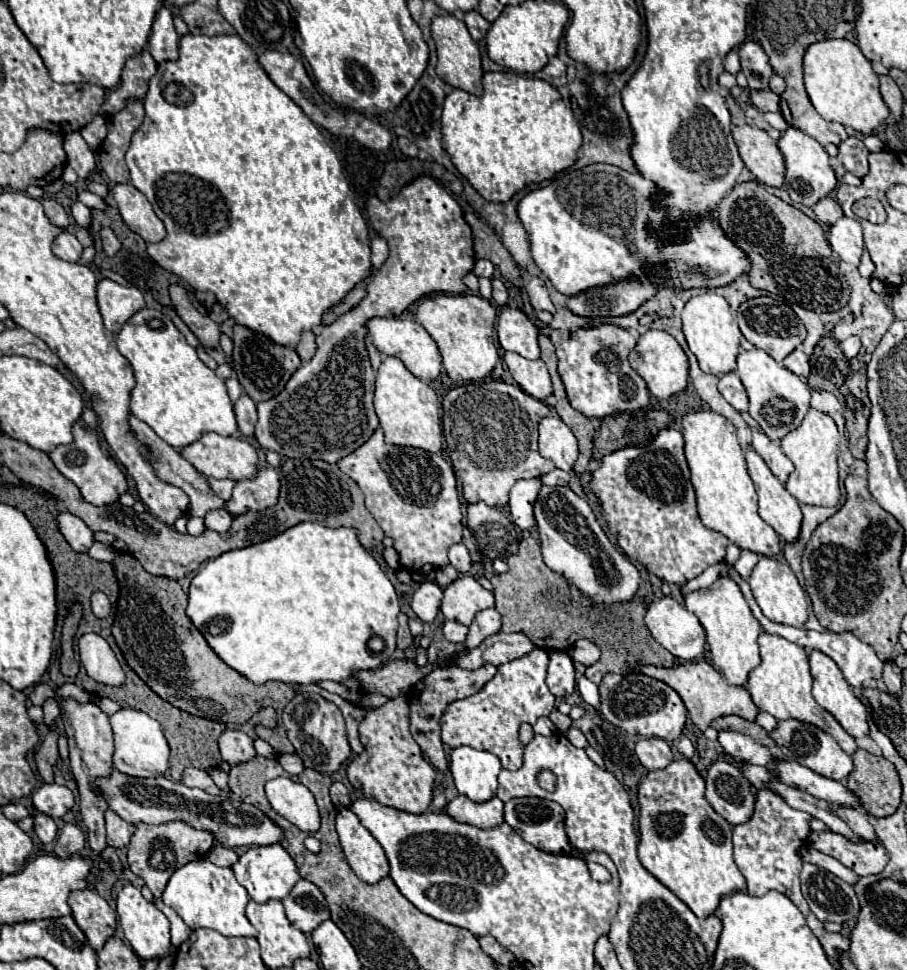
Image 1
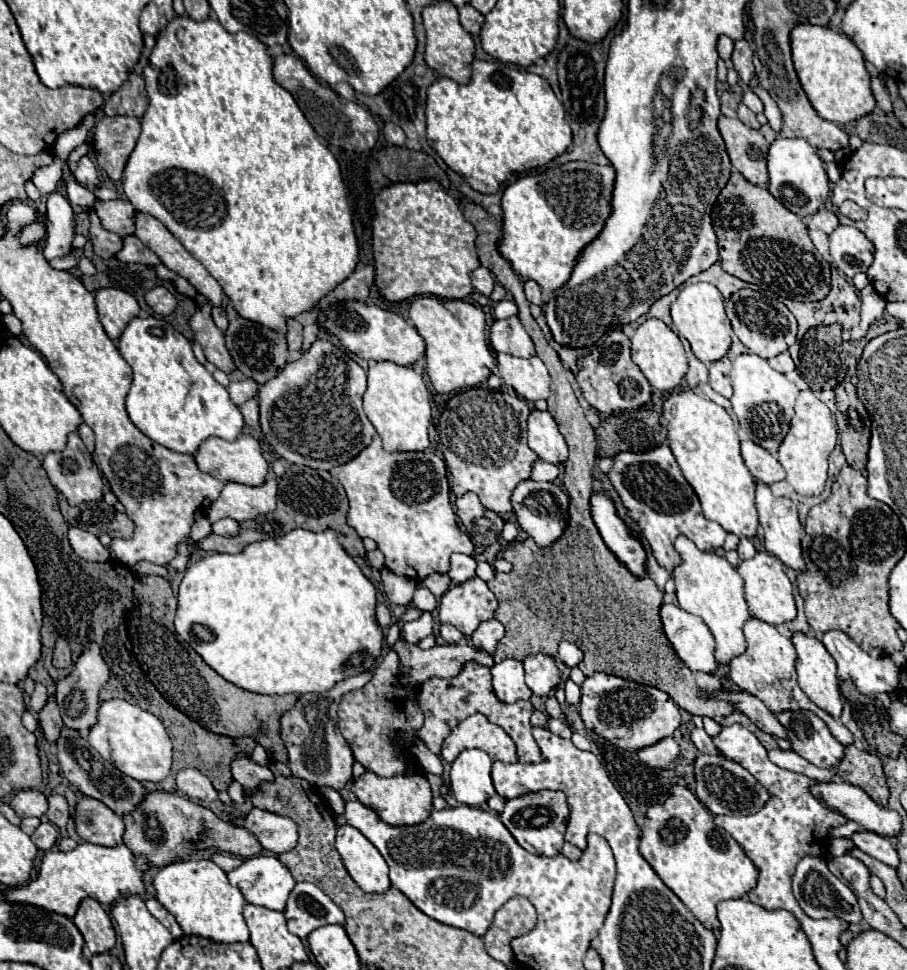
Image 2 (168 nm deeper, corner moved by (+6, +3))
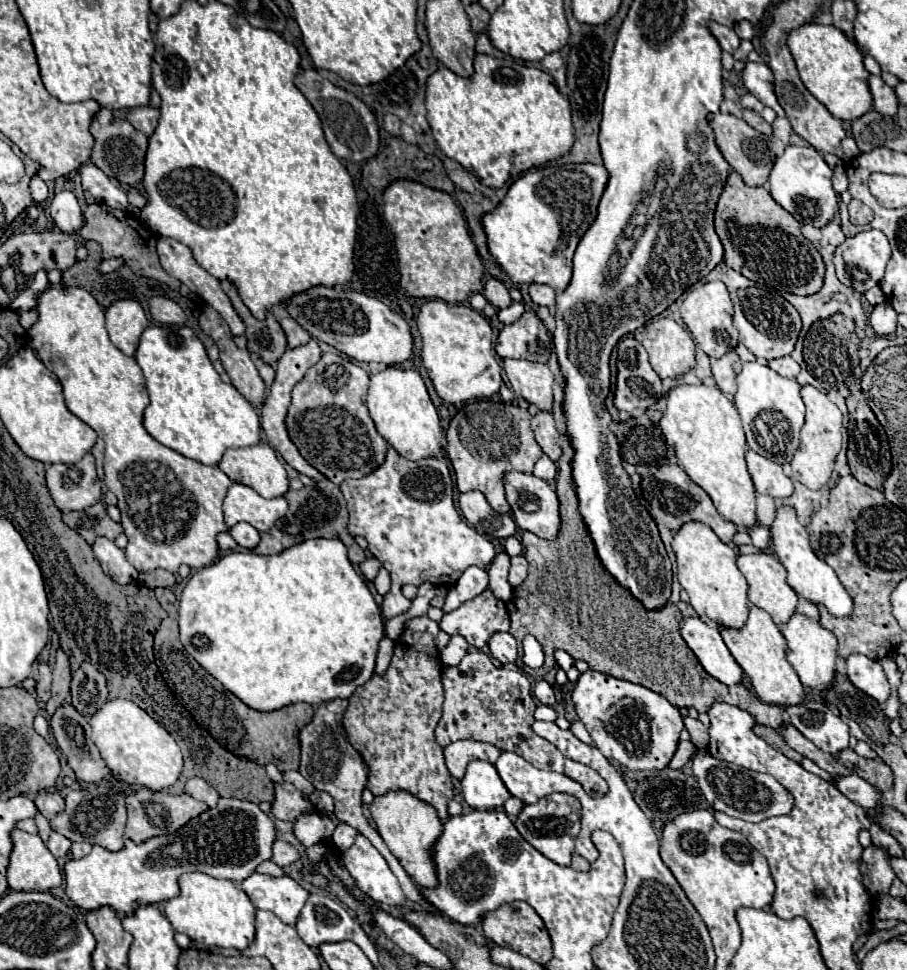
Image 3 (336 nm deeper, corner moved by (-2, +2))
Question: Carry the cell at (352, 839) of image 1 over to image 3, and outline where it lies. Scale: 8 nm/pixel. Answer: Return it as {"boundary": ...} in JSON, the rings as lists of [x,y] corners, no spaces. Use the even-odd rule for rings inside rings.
{"boundary":[[[356,835],[352,847],[344,851],[342,863],[350,871],[356,885],[374,901],[386,905],[402,905],[406,901],[404,891],[386,859],[364,835]]]}

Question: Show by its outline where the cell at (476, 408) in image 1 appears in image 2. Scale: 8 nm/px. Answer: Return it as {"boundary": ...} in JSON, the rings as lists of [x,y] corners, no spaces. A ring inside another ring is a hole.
{"boundary":[[[466,390],[448,400],[440,416],[440,450],[450,472],[450,486],[456,496],[476,492],[480,502],[496,512],[508,514],[514,486],[530,478],[532,464],[538,456],[526,444],[526,418],[530,410],[518,396],[494,390]]]}

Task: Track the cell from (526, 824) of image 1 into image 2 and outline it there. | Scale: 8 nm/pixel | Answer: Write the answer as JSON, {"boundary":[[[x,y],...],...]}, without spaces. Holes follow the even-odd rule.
{"boundary":[[[540,790],[540,792],[530,792],[518,798],[512,798],[506,802],[504,812],[500,814],[502,822],[506,822],[506,828],[510,834],[516,838],[516,842],[528,850],[530,854],[538,856],[558,856],[564,846],[564,832],[566,832],[566,822],[570,816],[568,800],[566,794],[560,790]]]}

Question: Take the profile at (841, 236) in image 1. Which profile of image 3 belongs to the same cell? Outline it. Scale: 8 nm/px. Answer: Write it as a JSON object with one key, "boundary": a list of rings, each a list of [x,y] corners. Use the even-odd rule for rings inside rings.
{"boundary":[[[876,229],[862,231],[854,237],[846,237],[846,241],[836,247],[836,253],[834,253],[836,275],[844,285],[852,287],[858,293],[864,293],[866,289],[874,287],[882,279],[888,259],[890,259],[890,243],[888,243],[886,235]]]}

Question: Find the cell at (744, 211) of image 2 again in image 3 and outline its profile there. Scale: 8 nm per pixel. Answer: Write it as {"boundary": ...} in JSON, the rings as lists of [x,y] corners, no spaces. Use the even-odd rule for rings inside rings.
{"boundary":[[[730,171],[730,177],[726,181],[726,187],[716,207],[716,233],[724,245],[724,263],[730,269],[742,273],[744,277],[748,277],[750,281],[758,285],[774,287],[780,293],[784,291],[794,293],[794,295],[818,293],[822,289],[826,265],[818,249],[802,235],[800,229],[802,225],[786,209],[782,209],[764,187],[748,187],[736,171]]]}

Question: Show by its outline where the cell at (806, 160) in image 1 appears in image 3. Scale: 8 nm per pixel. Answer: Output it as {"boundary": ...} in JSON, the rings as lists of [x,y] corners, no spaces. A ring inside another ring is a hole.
{"boundary":[[[788,145],[784,153],[776,159],[770,171],[770,179],[768,179],[770,195],[788,213],[792,213],[802,225],[808,223],[814,227],[824,227],[828,221],[832,221],[838,209],[838,195],[832,189],[830,177],[832,177],[832,169],[828,167],[828,163],[822,159],[822,155],[814,147]]]}

